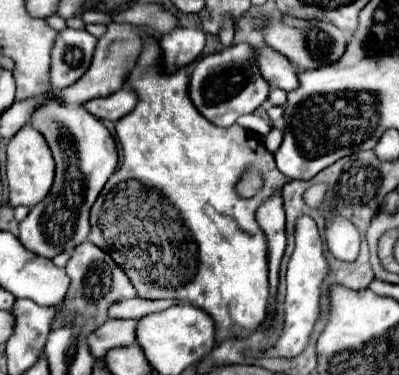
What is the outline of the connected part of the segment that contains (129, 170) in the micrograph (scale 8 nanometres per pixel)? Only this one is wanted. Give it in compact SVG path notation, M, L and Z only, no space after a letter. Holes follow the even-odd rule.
M148 36L144 42L144 50L138 58L136 68L132 70L128 84L132 86L132 90L138 94L138 104L136 108L126 114L124 118L120 118L116 122L116 136L120 140L122 152L124 152L124 160L122 166L110 176L110 180L106 182L106 186L102 188L98 200L94 202L92 210L90 210L90 236L88 240L96 246L100 246L104 252L108 252L112 256L112 260L124 270L124 274L130 278L132 286L136 288L140 298L150 298L150 300L158 300L158 298L178 298L182 302L190 302L202 310L206 310L214 322L216 322L216 340L222 342L224 338L230 336L240 336L240 334L252 334L252 330L256 330L256 326L264 320L266 314L266 306L268 306L268 242L264 236L264 230L260 228L260 224L256 222L256 210L262 202L268 200L268 196L272 196L276 190L282 190L282 186L288 182L288 178L284 174L280 174L280 170L274 164L274 156L272 152L264 146L262 140L258 138L250 138L246 136L246 130L240 128L238 124L230 126L230 128L218 128L212 126L194 106L192 100L188 98L188 74L186 70L180 70L176 74L164 74L160 70L160 48L158 48L158 40ZM246 166L258 166L264 174L264 190L250 200L240 200L236 198L236 190L232 190L232 186L236 186L236 178L240 178L240 174L244 172Z

